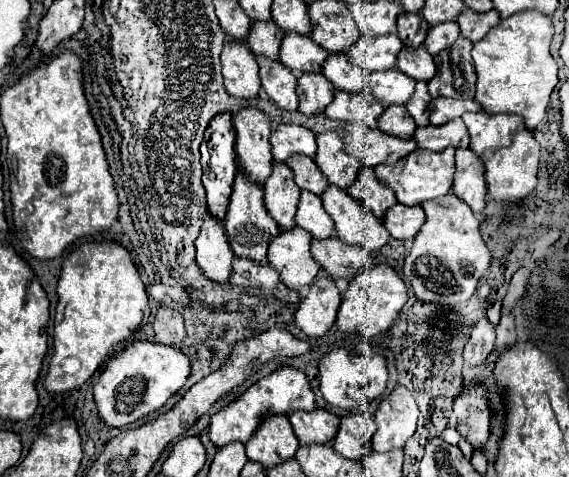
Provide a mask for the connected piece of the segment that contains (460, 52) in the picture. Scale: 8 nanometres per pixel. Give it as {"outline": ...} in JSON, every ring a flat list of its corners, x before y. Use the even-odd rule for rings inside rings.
{"outline":[[459,36,453,46,441,50,435,56,437,74,427,82,429,94,433,98,449,96,449,98,475,98,475,68,471,60,473,44]]}

